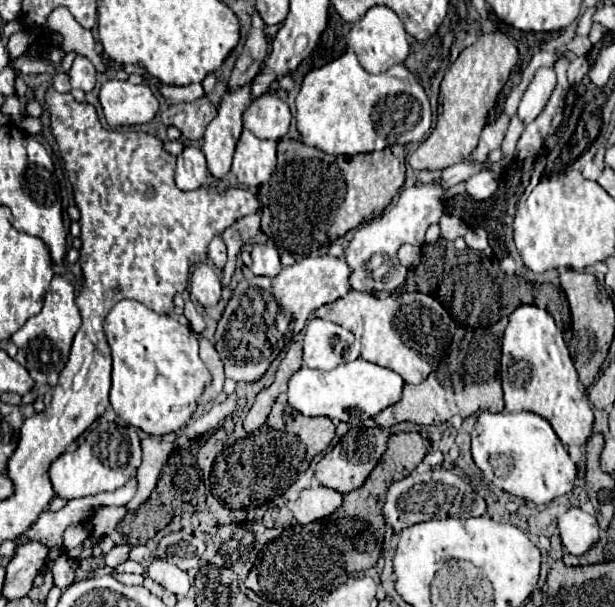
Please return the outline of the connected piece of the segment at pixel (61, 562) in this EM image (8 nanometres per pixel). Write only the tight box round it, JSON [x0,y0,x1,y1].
[51,557,73,589]

